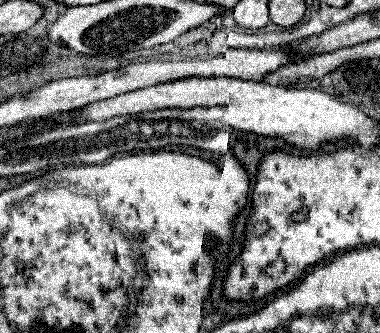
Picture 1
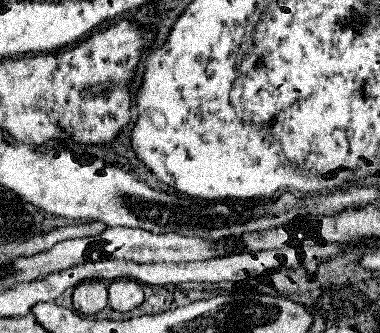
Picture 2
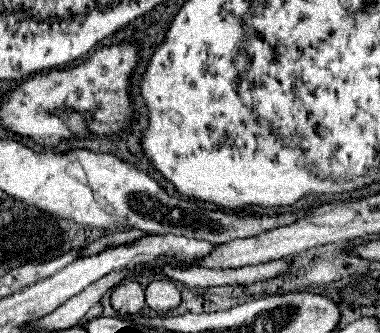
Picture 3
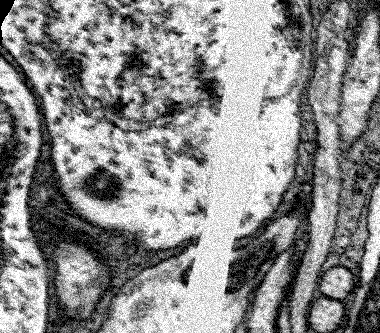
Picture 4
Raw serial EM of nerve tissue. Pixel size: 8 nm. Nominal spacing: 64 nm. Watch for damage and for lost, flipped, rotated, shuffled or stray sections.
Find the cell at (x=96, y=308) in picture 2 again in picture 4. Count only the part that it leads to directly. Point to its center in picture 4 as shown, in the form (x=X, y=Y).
(x=327, y=315)

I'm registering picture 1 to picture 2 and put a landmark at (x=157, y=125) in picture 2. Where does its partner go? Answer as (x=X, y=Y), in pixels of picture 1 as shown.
(x=230, y=187)

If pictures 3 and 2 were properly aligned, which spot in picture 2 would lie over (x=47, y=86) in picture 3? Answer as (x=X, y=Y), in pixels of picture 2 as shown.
(x=34, y=70)

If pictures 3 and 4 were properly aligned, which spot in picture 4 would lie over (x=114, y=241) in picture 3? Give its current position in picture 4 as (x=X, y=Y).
(x=261, y=314)

